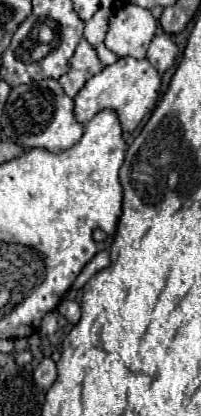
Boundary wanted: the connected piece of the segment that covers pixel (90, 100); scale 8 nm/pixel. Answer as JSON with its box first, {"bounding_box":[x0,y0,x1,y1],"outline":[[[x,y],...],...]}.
{"bounding_box":[75,57,161,131],"outline":[[[121,57],[113,65],[107,65],[101,73],[93,75],[75,97],[75,117],[79,123],[89,121],[101,109],[113,109],[119,115],[123,131],[133,131],[141,119],[153,111],[161,93],[161,75],[147,59]]]}

